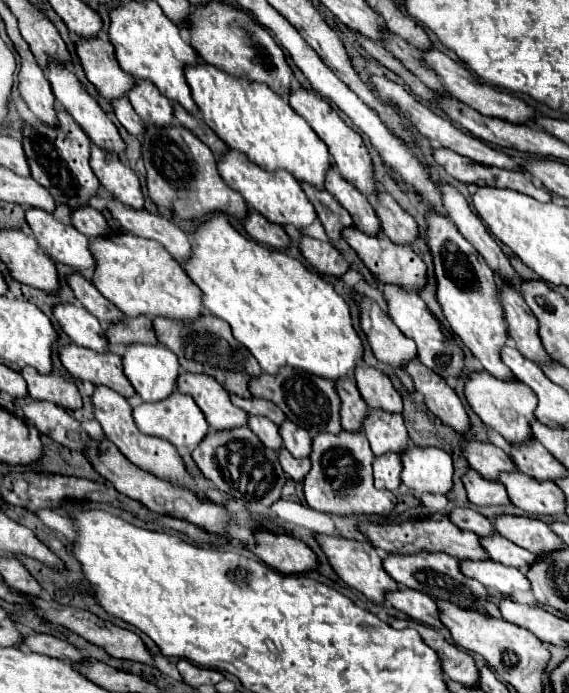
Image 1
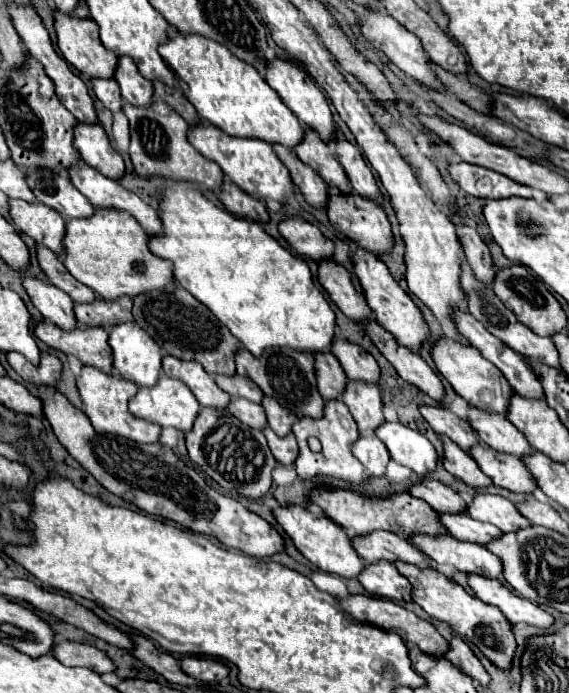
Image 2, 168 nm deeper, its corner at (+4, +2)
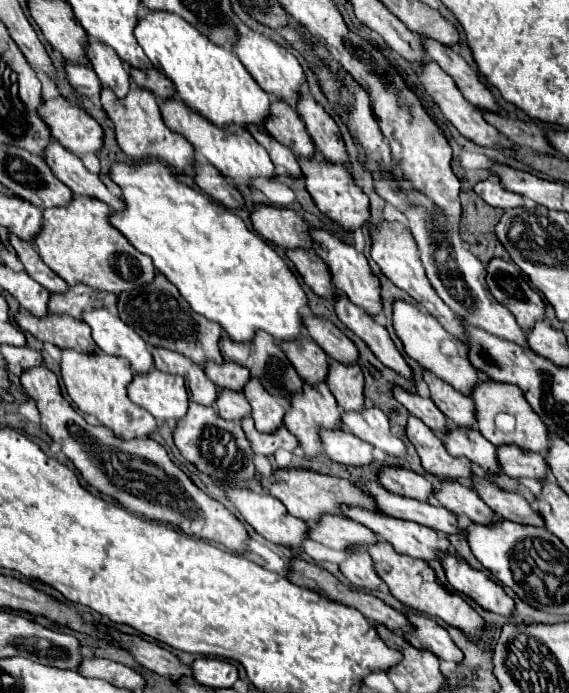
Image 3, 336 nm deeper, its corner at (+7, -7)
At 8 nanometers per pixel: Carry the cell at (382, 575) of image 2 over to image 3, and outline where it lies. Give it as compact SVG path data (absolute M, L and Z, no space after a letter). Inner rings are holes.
M356 550L350 552L350 556L340 564L340 572L358 588L368 588L368 590L376 590L380 586L380 578L374 572L372 566L372 558L366 550Z

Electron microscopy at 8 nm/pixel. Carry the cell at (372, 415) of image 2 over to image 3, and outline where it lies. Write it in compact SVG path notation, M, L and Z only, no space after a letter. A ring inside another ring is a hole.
M328 362L326 384L330 386L342 410L360 410L364 406L364 376L356 362Z

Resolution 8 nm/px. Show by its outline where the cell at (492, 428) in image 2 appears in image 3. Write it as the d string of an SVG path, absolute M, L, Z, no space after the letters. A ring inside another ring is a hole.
M424 370L424 380L426 380L428 388L430 388L430 398L432 398L432 402L444 412L444 416L446 416L452 424L476 426L472 398L460 394L458 390L454 390L450 384L446 384L444 380L440 380L438 376L434 376L434 374L428 372L428 370Z

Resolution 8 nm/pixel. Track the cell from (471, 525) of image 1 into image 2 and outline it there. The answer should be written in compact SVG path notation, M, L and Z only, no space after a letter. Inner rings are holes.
M433 479L419 481L417 485L411 487L409 493L419 497L419 499L423 499L423 501L427 501L437 513L457 515L457 513L465 513L467 511L467 503L459 493L455 493L447 485L443 485L439 481L433 481Z

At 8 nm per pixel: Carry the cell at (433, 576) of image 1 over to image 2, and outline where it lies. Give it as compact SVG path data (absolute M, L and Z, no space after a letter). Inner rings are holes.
M373 531L359 541L355 537L353 547L365 563L377 563L379 559L387 559L391 563L405 561L423 569L431 567L431 561L427 561L427 555L423 555L423 551L419 551L409 539L399 537L391 531Z

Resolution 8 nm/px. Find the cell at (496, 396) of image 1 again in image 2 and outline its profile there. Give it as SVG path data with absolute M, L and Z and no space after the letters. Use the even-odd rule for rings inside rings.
M441 339L433 345L433 361L435 361L439 373L451 383L455 393L461 395L469 405L479 407L487 413L507 415L513 387L507 383L507 379L503 379L503 373L491 361L483 359L483 355L479 355L479 351L475 351L475 347L471 347L465 341L459 341L459 339Z

